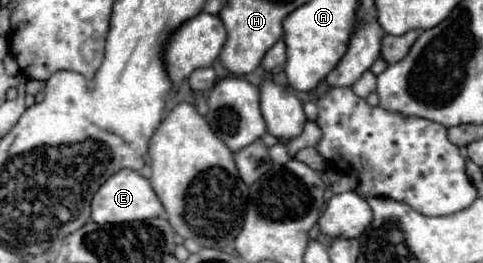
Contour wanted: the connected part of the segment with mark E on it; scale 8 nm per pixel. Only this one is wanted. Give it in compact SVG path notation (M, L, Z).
M127 168L119 170L109 180L105 180L91 200L91 220L97 224L121 224L133 220L149 220L157 216L165 216L165 210L159 198L155 196L149 180L143 178L139 172Z

